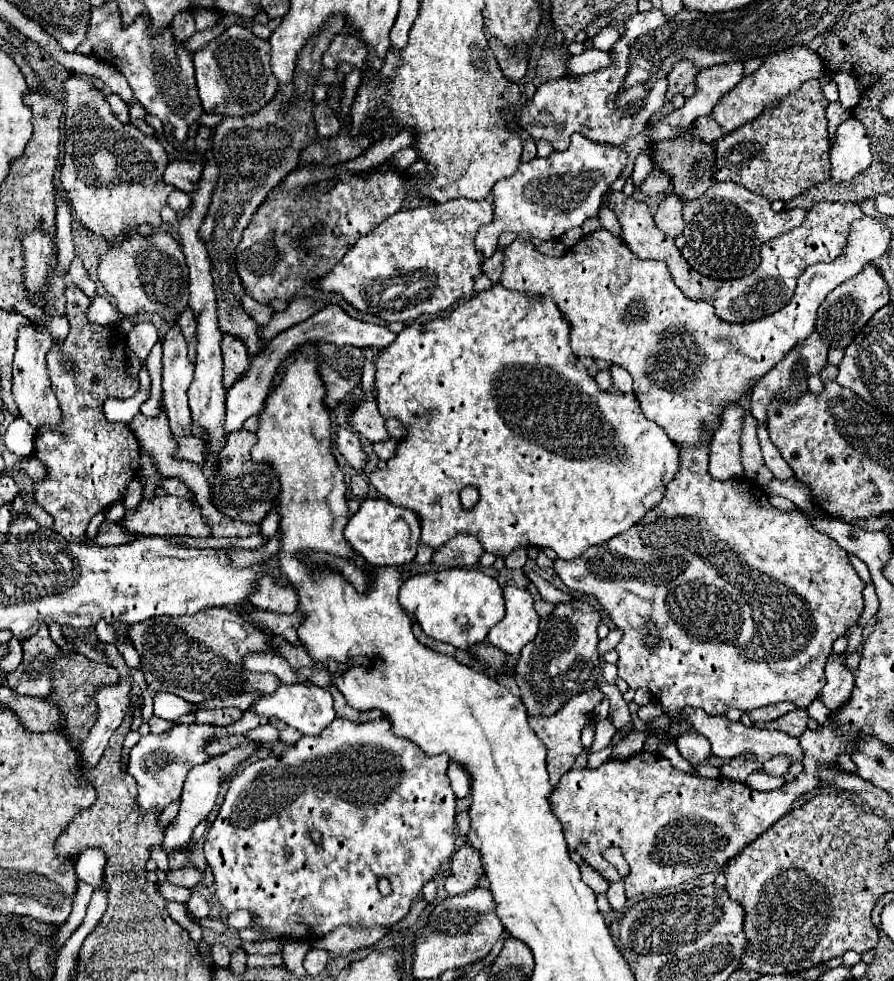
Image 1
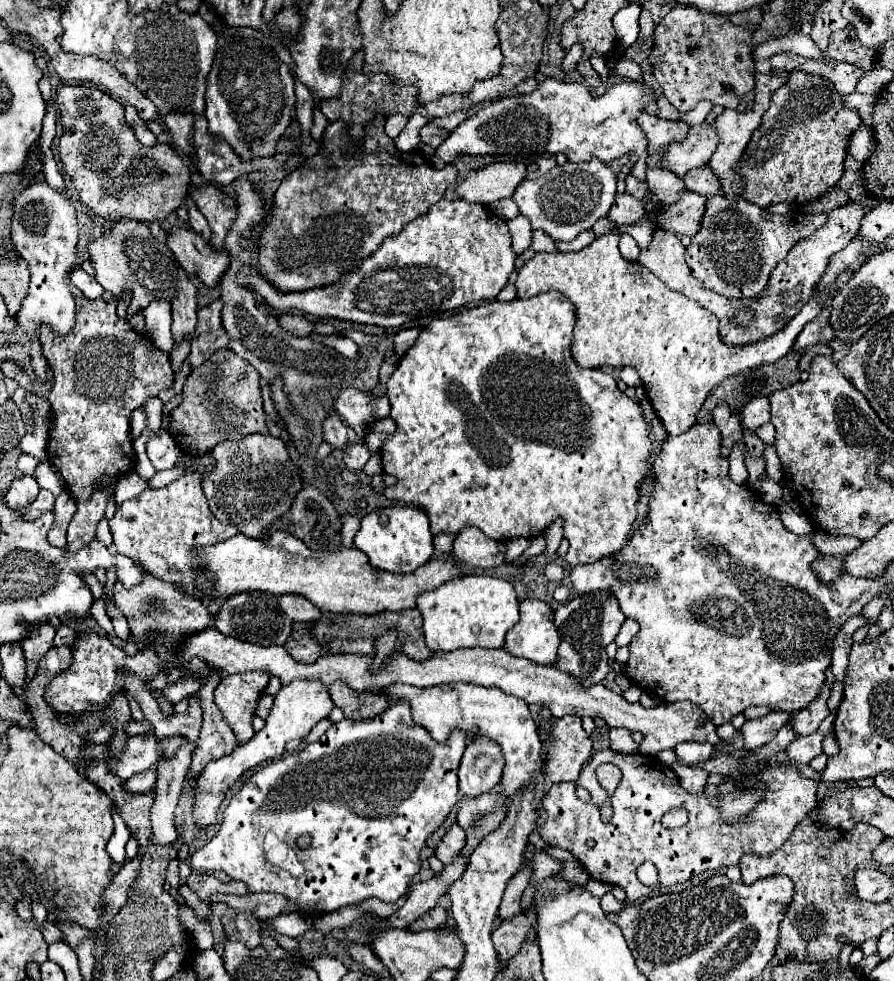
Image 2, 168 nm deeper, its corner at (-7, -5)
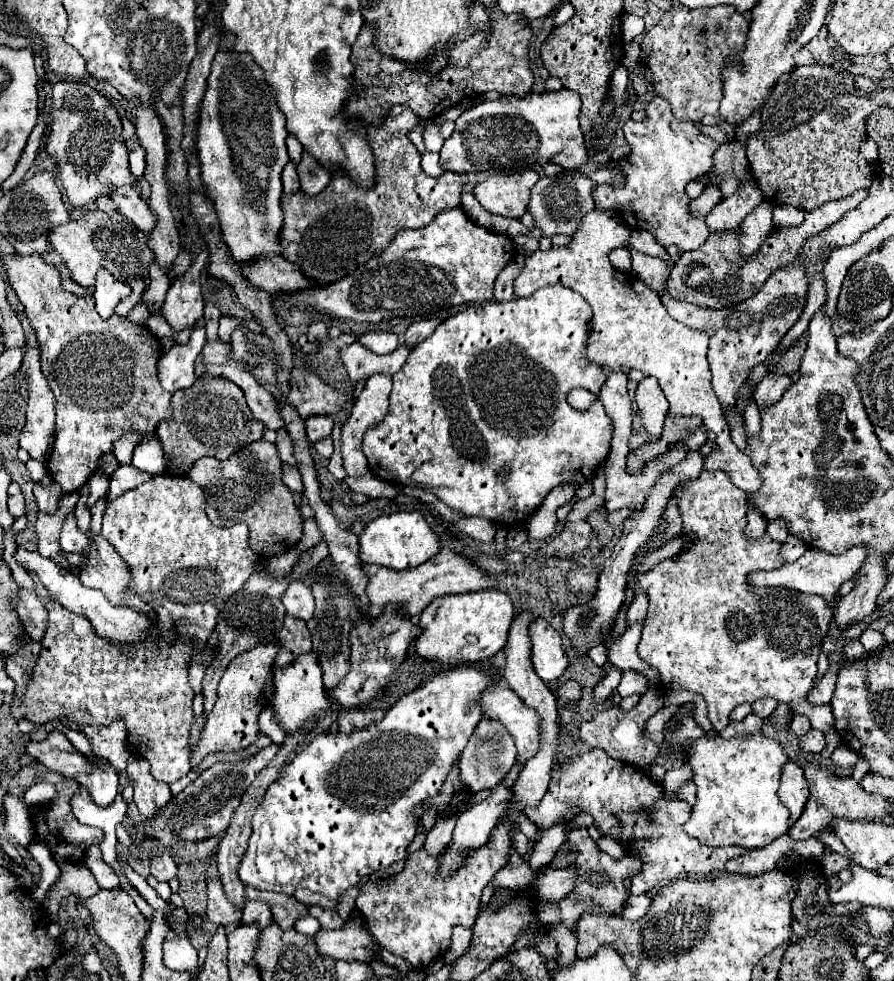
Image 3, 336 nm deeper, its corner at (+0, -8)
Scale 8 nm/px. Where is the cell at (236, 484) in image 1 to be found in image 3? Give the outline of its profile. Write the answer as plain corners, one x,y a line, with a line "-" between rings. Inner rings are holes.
265,439
243,447
225,461
199,459
189,471
189,479
199,483
207,495
207,515
213,525
231,527
235,523
249,525
249,543
253,551
265,559
289,551
297,545
303,531
303,521
293,503
291,491
281,485
281,459
273,443

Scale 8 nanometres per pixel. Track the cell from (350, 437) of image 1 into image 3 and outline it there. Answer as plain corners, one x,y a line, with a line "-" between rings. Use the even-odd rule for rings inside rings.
313,415
305,419
305,433
309,441
319,441
331,435
333,429
333,417
331,415

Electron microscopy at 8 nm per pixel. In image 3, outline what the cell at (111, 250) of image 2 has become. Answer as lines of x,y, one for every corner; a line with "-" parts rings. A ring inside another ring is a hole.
99,197
95,203
83,207
77,219
53,227
49,233
49,243
61,255
65,267
69,269
69,277
75,283
83,287
93,286
97,271
107,269
123,283
129,283
133,293
143,293
153,251
145,245
145,235
141,235
141,231
133,227
131,219
125,219
125,215
121,215
117,207
107,201
107,197

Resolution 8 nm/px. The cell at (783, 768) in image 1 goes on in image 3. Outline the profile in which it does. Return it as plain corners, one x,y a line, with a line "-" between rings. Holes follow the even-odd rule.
811,729
807,735
801,737
801,751
803,753
821,753
825,749
825,733

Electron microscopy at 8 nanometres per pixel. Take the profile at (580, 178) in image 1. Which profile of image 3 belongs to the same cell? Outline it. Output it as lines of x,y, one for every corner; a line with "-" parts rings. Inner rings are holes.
579,171
539,179
539,183
531,191
531,201
529,201
529,213
535,217
535,225
541,227
545,237
553,237
557,233
573,235
581,217
595,209
595,203
591,199
593,187
595,183

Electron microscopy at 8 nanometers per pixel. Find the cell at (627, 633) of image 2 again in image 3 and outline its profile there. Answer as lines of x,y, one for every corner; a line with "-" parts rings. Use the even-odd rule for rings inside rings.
637,593
635,599
633,599
633,603
627,609
627,623
635,623
639,619
645,619
647,605
649,605
649,597
645,593

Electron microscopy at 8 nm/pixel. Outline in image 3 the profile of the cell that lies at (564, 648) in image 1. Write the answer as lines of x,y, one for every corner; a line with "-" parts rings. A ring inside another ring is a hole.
689,451
687,457
683,461
679,461
677,465
673,465
669,471
665,471
651,487
645,503
643,503
643,509
641,511
631,511
631,515
623,521
623,535
621,539
617,541
611,557
605,561
603,565
603,571
601,571
601,577
599,577
599,591
597,595
585,603
585,605
579,605
579,607
569,607
565,613
563,613
563,625
565,625
565,635
571,639
575,651
583,657
587,655
587,651
591,647
595,647
597,643
603,641
603,631
609,629
613,625
613,619
621,607
621,603
625,601
625,585
627,585
627,573
631,571
631,565
633,565
633,559
637,557
639,549
645,547
645,543
649,541
649,537
655,535
657,527
661,525
661,515
665,511
665,505
673,493
673,489
685,481
685,479
695,479
699,477
703,471
703,455
701,451

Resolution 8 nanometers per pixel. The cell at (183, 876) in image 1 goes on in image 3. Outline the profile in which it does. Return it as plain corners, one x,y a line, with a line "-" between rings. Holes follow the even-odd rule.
247,887
247,899
257,899
257,901
269,903
271,911
273,911
273,919
281,927
293,927
297,919
301,919
309,913
309,907
305,903
297,901
291,895
283,895
283,893
275,893
275,891
259,891
253,887

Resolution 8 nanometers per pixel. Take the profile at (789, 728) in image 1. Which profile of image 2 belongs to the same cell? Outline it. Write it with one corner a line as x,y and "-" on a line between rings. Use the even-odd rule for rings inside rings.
824,686
820,696
808,708
792,714
788,724
796,736
810,736
818,730
822,720
828,716
828,706
826,706
828,696
830,696
830,690
828,690
828,686

